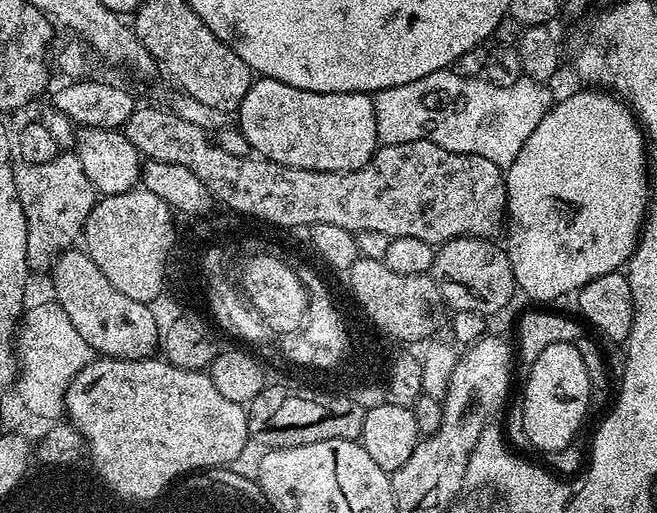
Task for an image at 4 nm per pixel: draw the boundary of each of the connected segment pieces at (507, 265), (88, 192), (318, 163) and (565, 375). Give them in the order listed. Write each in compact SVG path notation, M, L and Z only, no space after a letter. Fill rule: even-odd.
M459 236L453 240L447 240L446 243L435 249L430 275L435 280L444 303L449 309L457 312L474 310L475 312L491 314L491 312L502 311L511 302L512 295L517 295L518 289L516 279L512 273L512 263L507 251L501 245L499 248L495 244L496 242L495 239L482 236Z
M72 150L61 151L50 162L17 163L14 186L18 190L18 202L22 202L22 210L26 214L29 269L51 269L54 257L81 239L86 218L98 199L96 188L90 178L86 178L86 170L82 170L82 162Z
M256 78L240 104L238 117L239 130L246 134L246 142L250 142L257 157L298 170L317 168L319 172L353 172L366 166L378 147L376 105L366 92L307 92L280 80Z
M554 341L531 358L532 365L524 380L524 397L518 400L522 408L524 436L532 448L562 448L573 439L572 432L579 430L580 416L587 414L590 405L586 362L582 362L579 347L566 341Z

